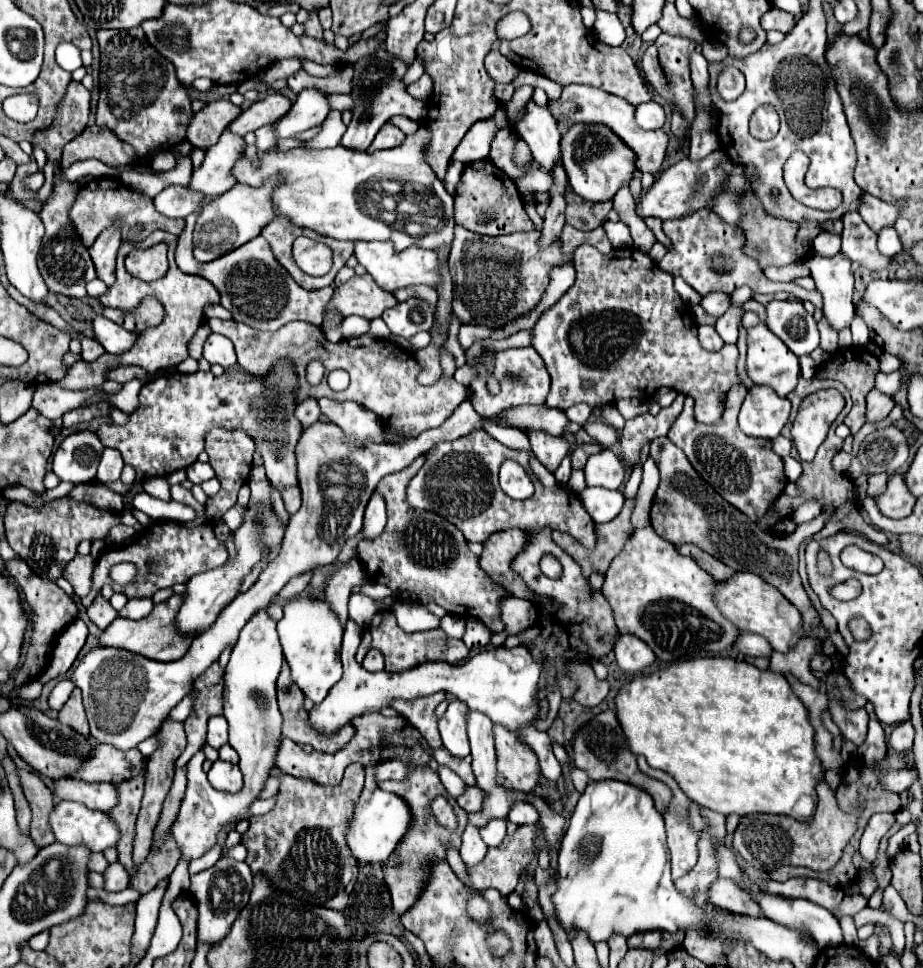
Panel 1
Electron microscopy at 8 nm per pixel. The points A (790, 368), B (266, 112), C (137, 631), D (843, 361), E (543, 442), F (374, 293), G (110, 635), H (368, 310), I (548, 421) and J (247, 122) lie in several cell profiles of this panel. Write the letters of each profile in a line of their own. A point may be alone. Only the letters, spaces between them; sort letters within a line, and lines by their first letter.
A
B J
C G
D
E
F H
I

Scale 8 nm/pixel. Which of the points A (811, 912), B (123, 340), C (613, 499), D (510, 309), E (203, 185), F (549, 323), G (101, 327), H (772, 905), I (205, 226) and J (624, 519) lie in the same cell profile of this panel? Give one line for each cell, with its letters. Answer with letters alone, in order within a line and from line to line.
A H
B G
C
D
E
F
I
J

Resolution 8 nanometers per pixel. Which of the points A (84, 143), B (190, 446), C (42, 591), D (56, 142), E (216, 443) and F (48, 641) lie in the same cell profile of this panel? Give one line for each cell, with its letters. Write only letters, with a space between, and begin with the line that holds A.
A
B
C F
D
E

